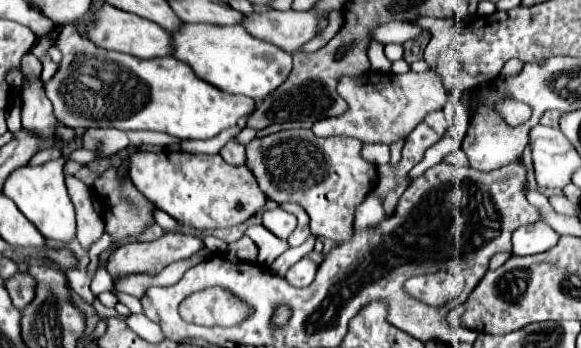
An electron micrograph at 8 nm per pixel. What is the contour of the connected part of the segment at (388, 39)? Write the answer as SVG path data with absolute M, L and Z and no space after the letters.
M387 22L371 30L371 38L375 38L381 44L403 44L407 40L417 38L421 32L423 30L419 26L413 26L407 22Z

